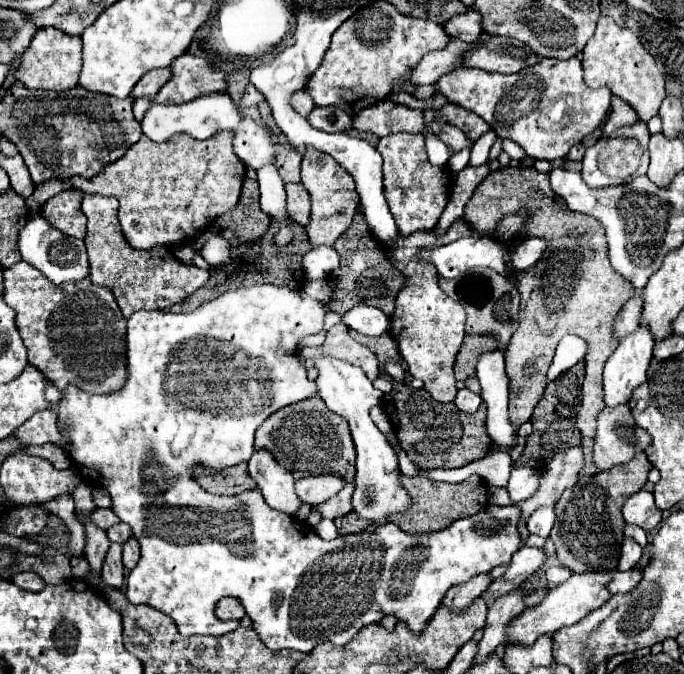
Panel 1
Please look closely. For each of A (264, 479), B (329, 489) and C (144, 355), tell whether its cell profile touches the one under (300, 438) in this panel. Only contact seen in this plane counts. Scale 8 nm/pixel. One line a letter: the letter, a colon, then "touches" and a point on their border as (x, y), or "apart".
A: touches (278, 461)
B: touches (323, 473)
C: touches (330, 410)

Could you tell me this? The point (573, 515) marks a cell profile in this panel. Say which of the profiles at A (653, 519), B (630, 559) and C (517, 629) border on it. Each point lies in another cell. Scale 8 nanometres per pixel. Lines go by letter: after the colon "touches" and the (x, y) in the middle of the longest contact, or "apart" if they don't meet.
A: touches (624, 503)
B: touches (620, 553)
C: touches (589, 571)

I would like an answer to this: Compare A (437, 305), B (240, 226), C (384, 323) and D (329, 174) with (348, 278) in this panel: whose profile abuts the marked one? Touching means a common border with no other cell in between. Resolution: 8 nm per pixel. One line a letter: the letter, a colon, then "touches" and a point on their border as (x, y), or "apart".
A: touches (400, 272)
B: apart
C: touches (368, 305)
D: touches (346, 229)

